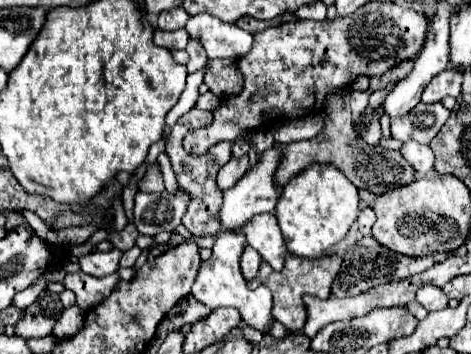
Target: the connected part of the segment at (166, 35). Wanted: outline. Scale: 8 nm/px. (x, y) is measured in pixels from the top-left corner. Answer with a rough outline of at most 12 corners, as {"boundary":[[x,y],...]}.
{"boundary":[[154,32],[154,44],[168,50],[184,50],[188,32]]}

